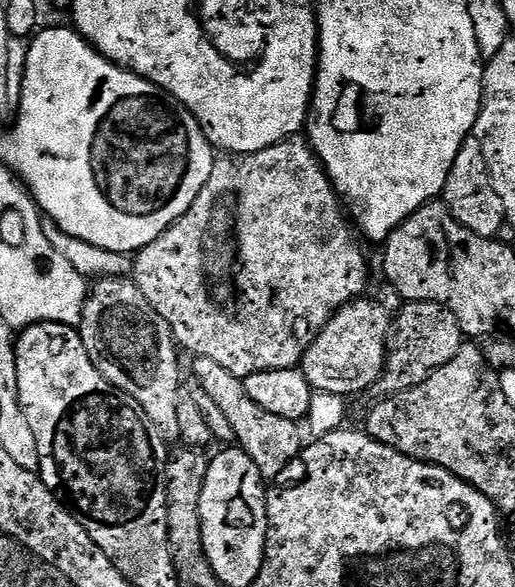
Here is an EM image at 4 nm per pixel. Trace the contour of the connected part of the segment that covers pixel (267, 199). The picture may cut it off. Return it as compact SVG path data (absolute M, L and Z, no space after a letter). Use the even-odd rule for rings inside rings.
M305 136L285 137L280 143L255 153L227 153L219 156L212 167L212 175L208 175L208 183L196 195L196 203L188 207L185 215L177 221L164 235L160 235L148 247L138 250L133 258L134 271L132 280L139 291L156 307L156 312L168 323L174 333L174 340L183 350L186 349L194 357L213 359L220 363L224 371L245 378L260 371L276 371L277 369L293 369L301 366L306 349L316 339L316 335L330 321L330 316L347 305L349 301L357 301L366 289L366 280L370 277L370 269L366 266L366 253L358 242L359 234L355 226L344 216L344 205L340 200L330 176L322 168L314 149Z

